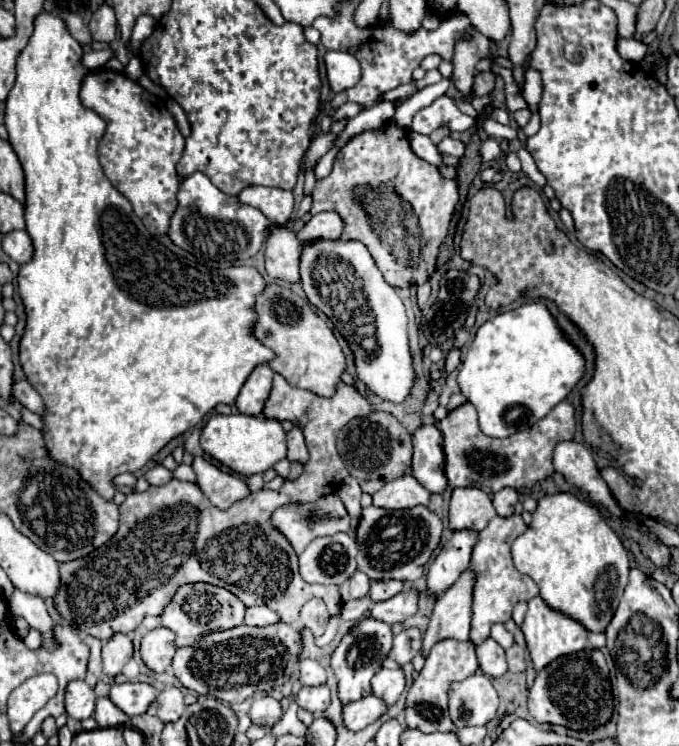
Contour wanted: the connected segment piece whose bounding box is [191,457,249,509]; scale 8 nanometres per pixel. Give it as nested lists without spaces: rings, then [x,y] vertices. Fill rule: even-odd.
[[[193,457],[191,467],[197,475],[199,489],[219,509],[227,509],[227,505],[233,505],[239,501],[239,497],[247,497],[249,493],[241,477],[233,477],[231,473],[221,471],[217,465],[205,461],[203,457]]]

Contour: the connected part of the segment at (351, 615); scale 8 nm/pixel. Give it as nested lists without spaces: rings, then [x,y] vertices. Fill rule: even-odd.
[[[361,597],[361,599],[355,599],[355,601],[349,601],[349,603],[343,603],[343,609],[341,609],[341,617],[343,619],[353,619],[353,621],[359,621],[363,619],[369,609],[371,609],[371,599],[369,597]]]

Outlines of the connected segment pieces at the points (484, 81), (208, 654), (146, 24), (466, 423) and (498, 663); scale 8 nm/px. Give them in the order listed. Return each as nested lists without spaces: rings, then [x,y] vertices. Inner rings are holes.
[[[491,71],[489,73],[477,73],[475,83],[473,83],[473,91],[471,91],[469,97],[489,95],[493,91],[493,85],[495,85],[495,75]]]
[[[285,621],[267,625],[267,627],[239,625],[239,627],[227,629],[227,631],[207,633],[199,639],[199,643],[195,643],[191,647],[179,647],[173,657],[173,671],[179,677],[179,681],[183,683],[183,687],[187,687],[191,691],[197,691],[201,695],[213,695],[227,703],[241,703],[255,693],[279,691],[285,685],[285,681],[293,675],[293,667],[297,665],[301,651],[303,651],[301,631],[293,629]]]
[[[139,15],[133,27],[133,35],[131,35],[131,53],[137,53],[139,45],[153,33],[155,27],[155,19],[151,15]]]
[[[561,401],[535,427],[517,431],[513,437],[499,441],[499,439],[487,437],[479,429],[475,407],[471,403],[465,403],[447,415],[439,423],[439,429],[443,433],[445,473],[447,473],[451,487],[479,485],[487,493],[497,493],[503,487],[521,489],[527,485],[535,485],[537,481],[551,475],[553,473],[553,465],[551,465],[553,449],[559,441],[573,439],[575,415],[573,415],[573,407],[567,401]]]
[[[487,637],[483,643],[479,643],[475,647],[477,651],[477,659],[479,659],[479,667],[485,675],[489,677],[499,677],[507,671],[507,661],[505,661],[505,649],[493,639]]]

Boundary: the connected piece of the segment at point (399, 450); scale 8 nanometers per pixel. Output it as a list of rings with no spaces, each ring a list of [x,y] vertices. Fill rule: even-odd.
[[[375,411],[345,425],[337,437],[337,449],[347,465],[347,471],[359,481],[361,489],[371,495],[379,491],[387,481],[405,475],[411,467],[411,435],[387,411]]]

